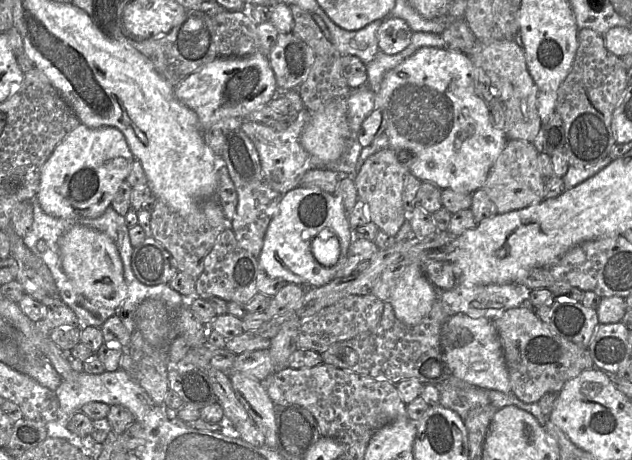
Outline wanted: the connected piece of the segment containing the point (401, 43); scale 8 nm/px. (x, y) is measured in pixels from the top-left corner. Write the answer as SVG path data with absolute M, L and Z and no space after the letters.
M386 17L382 20L377 33L380 51L388 55L400 53L410 44L413 31L401 18Z

